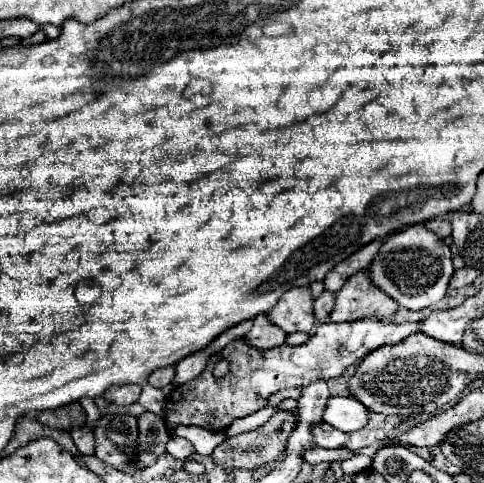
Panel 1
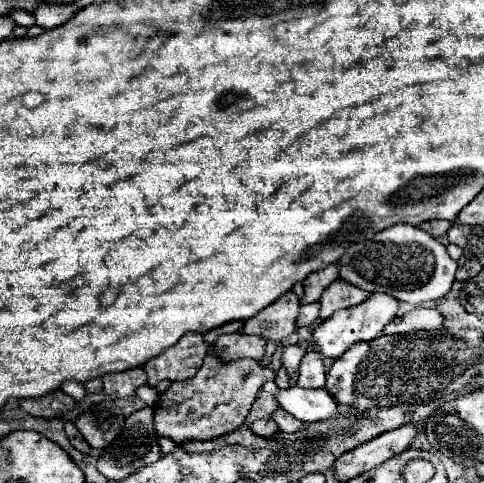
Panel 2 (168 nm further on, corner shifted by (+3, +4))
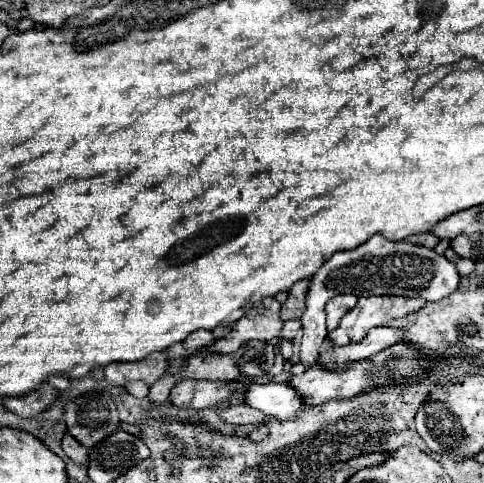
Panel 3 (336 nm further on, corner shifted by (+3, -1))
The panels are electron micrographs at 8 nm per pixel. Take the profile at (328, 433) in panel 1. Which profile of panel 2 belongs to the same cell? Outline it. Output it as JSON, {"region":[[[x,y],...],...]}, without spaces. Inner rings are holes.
{"region":[[[277,408],[273,412],[273,420],[277,420],[281,432],[297,432],[297,430],[303,430],[303,422],[297,422],[297,418],[293,418],[291,414],[285,414],[285,410],[279,410]]]}

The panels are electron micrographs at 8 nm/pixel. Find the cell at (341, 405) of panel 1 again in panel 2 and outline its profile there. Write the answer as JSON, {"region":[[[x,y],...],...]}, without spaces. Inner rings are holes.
{"region":[[[291,386],[277,392],[275,398],[283,410],[303,422],[323,422],[339,416],[339,404],[331,394],[327,394],[325,388],[303,390],[299,386]]]}

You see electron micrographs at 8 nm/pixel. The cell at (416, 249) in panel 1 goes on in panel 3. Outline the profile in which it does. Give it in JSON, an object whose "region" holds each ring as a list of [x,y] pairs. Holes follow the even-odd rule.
{"region":[[[373,235],[367,243],[349,249],[337,251],[317,273],[311,277],[307,291],[305,313],[301,315],[303,339],[301,339],[301,363],[311,367],[317,363],[319,347],[327,337],[325,303],[335,297],[351,291],[357,297],[369,295],[401,295],[401,297],[423,297],[427,301],[439,301],[447,297],[457,287],[457,269],[443,255],[433,249],[409,245],[405,241],[389,241],[381,235]]]}

